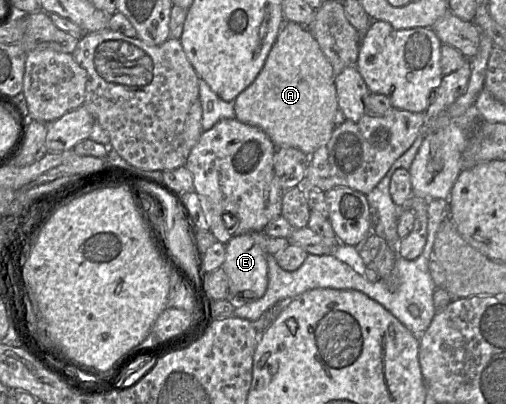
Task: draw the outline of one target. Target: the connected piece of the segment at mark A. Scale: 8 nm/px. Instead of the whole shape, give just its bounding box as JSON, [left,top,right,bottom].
[234,22,338,156]

